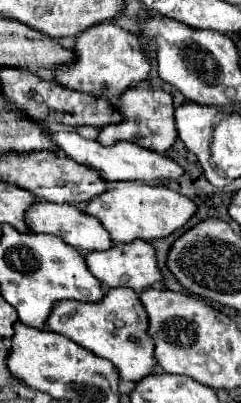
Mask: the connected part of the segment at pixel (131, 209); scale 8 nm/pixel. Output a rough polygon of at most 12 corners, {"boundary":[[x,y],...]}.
{"boundary":[[110,183],[86,205],[114,243],[170,237],[198,205],[164,185]]}

